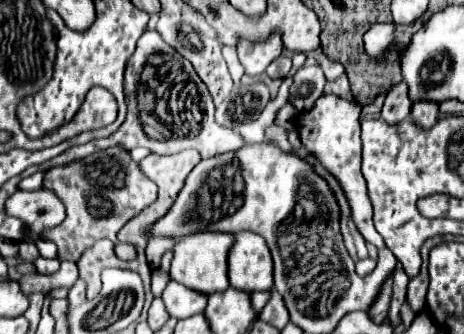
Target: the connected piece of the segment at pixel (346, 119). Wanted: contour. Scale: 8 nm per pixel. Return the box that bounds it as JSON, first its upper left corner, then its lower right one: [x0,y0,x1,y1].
[294,95,385,249]

